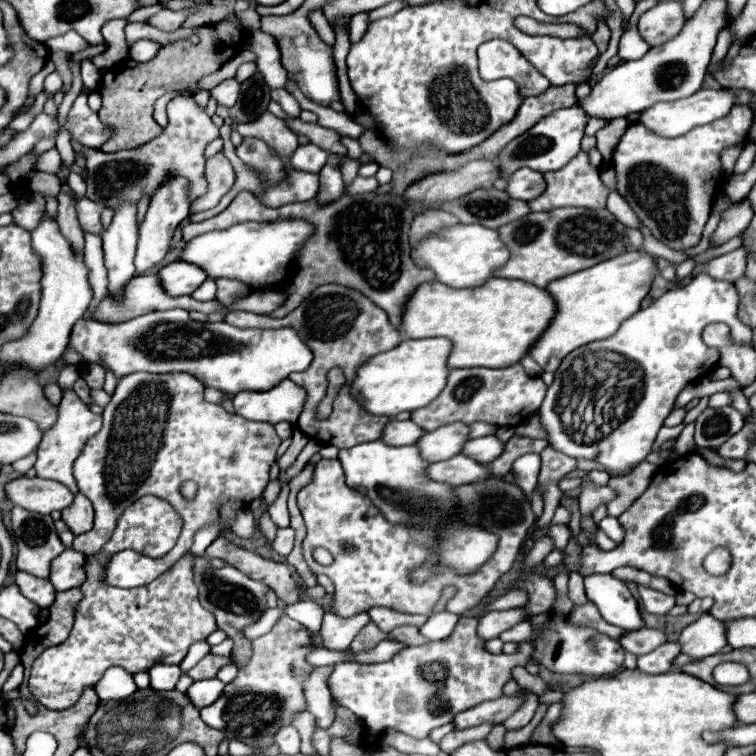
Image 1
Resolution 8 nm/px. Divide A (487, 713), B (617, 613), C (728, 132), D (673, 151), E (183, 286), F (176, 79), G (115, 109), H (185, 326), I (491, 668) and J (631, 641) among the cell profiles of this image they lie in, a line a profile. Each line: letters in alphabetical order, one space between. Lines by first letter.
A
B
C D
E
F G
H
I
J

